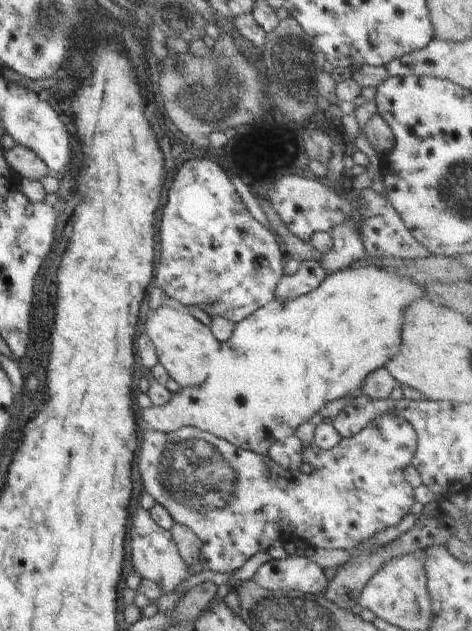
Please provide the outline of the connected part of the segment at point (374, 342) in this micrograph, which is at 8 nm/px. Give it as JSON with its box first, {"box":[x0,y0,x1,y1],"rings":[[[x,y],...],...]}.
{"box":[139,264,428,456],"rings":[[[364,264],[357,268],[350,267],[345,270],[332,272],[309,294],[301,295],[293,300],[274,299],[243,320],[235,322],[232,337],[226,342],[218,341],[218,343],[220,343],[220,357],[218,357],[218,361],[210,361],[210,377],[206,379],[206,383],[198,387],[192,387],[192,389],[182,389],[180,393],[172,393],[171,400],[164,407],[156,407],[153,405],[150,408],[140,409],[142,412],[139,416],[141,424],[148,427],[148,429],[151,428],[163,434],[177,432],[179,429],[186,426],[198,428],[216,437],[225,439],[239,448],[266,456],[273,443],[285,441],[292,436],[292,433],[294,433],[300,425],[305,423],[305,421],[309,421],[314,414],[318,414],[319,409],[324,407],[326,403],[336,401],[336,399],[340,399],[340,397],[344,397],[345,395],[356,395],[360,393],[360,387],[362,387],[366,376],[370,375],[378,368],[384,368],[400,351],[405,309],[408,308],[413,301],[421,300],[422,298],[428,298],[425,297],[425,289],[423,286],[418,285],[410,278],[400,277],[398,274],[393,274],[387,269],[379,268],[374,264]]]}

